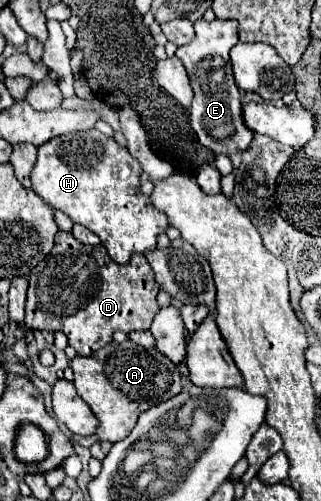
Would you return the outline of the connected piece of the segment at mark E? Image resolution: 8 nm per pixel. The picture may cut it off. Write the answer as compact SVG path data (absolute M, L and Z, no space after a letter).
M213 20L195 22L195 38L177 48L175 56L183 62L189 72L189 80L195 92L191 104L191 128L197 134L199 142L213 150L215 154L231 156L235 152L243 152L249 148L253 132L245 128L241 120L241 102L239 90L233 80L229 48L237 44L237 20Z

